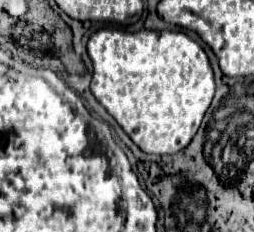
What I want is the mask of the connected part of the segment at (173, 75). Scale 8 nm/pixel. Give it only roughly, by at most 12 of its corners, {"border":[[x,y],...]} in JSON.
{"border":[[101,27],[91,91],[141,151],[189,145],[215,95],[181,31]]}

